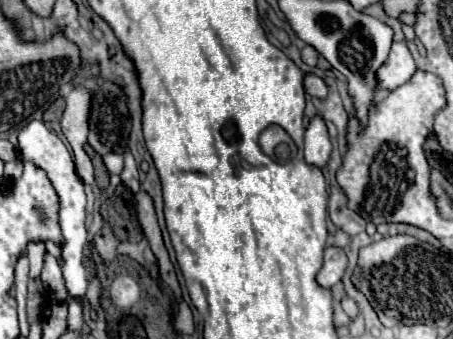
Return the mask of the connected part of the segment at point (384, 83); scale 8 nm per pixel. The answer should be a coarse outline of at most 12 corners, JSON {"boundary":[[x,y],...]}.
{"boundary":[[393,43],[379,67],[379,89],[397,89],[417,67],[407,45]]}

